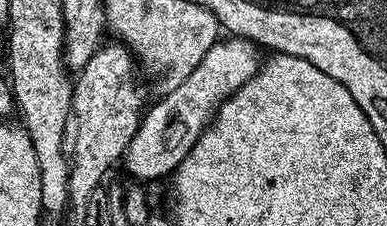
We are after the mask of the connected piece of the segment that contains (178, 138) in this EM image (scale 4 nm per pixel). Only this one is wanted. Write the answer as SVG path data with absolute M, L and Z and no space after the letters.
M236 36L226 37L224 40L218 40L207 52L207 56L203 56L203 60L199 60L199 68L195 68L195 72L191 72L191 76L187 76L187 80L183 80L183 84L179 84L179 88L175 88L171 92L160 95L156 100L157 103L150 105L145 113L141 115L141 123L135 132L135 136L131 140L131 144L125 149L125 157L123 159L123 167L130 179L136 180L142 184L150 184L156 178L168 179L173 171L179 168L179 164L183 164L183 160L191 152L191 148L199 140L201 131L213 121L215 111L221 103L226 102L230 96L243 84L250 82L257 75L257 71L263 61L262 55L259 53L259 47L256 42L248 42L245 38Z

